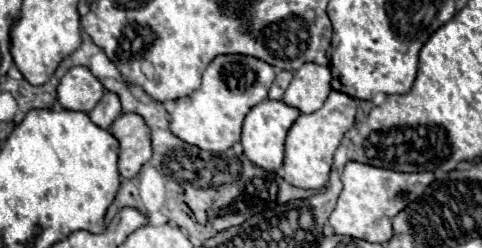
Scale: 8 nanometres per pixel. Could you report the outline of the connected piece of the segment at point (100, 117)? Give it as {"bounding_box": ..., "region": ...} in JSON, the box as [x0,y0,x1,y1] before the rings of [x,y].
{"bounding_box":[88,92,122,130],"region":[[[106,92],[106,94],[102,96],[102,100],[96,104],[96,108],[94,108],[88,116],[90,116],[90,120],[92,120],[96,126],[108,130],[108,128],[112,126],[112,122],[114,122],[120,114],[122,114],[122,106],[120,106],[118,96],[112,94],[112,92]]]}

